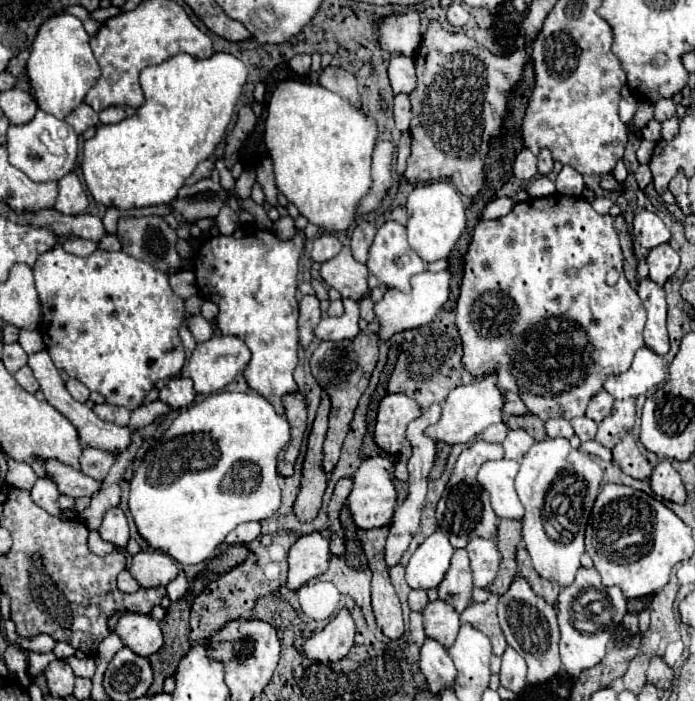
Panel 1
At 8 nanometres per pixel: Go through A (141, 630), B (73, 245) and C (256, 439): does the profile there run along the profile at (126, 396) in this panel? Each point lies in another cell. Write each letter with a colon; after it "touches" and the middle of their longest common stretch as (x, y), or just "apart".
A: apart
B: touches (76, 254)
C: apart

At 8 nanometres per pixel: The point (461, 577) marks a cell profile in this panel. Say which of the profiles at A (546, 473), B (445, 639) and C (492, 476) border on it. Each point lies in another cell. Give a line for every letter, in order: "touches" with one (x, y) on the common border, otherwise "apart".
A: apart
B: touches (449, 605)
C: apart

